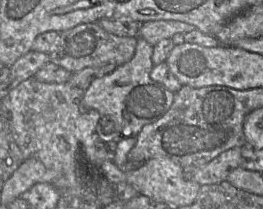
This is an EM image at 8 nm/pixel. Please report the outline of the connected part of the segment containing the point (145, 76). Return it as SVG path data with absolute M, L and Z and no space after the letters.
M137 37L137 45L133 58L111 73L92 81L85 90L84 103L87 107L97 110L101 116L107 115L116 118L124 131L113 141L123 138L135 137L142 128L160 119L171 107L175 93L167 89L163 84L151 78L153 68L153 46L145 39Z

